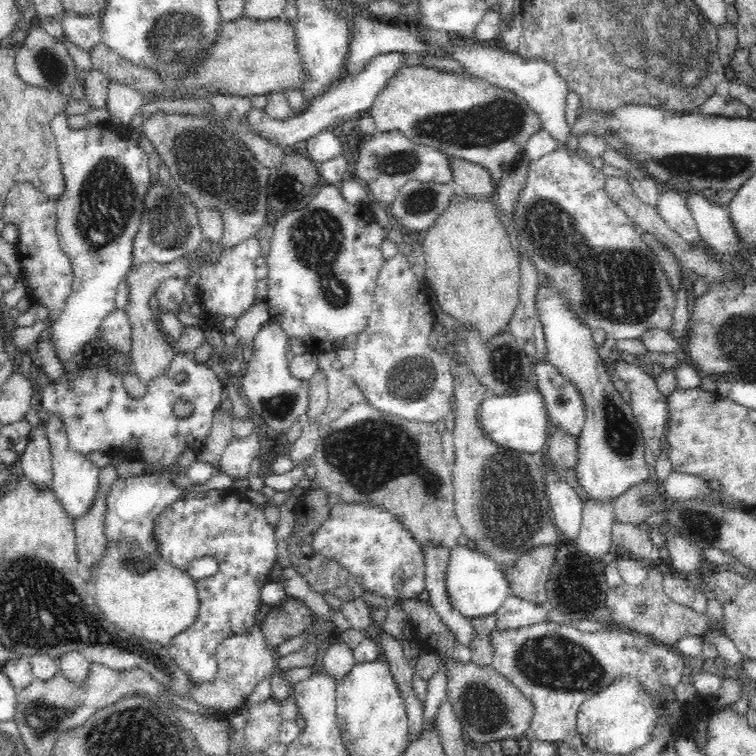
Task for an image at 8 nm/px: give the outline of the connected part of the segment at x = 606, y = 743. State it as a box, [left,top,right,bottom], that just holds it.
[577,679,654,754]

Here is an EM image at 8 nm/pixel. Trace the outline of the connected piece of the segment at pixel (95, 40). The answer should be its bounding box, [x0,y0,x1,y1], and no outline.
[61,12,102,55]

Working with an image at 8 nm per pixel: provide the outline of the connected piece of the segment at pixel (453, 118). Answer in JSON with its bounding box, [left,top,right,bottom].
[368,65,541,180]

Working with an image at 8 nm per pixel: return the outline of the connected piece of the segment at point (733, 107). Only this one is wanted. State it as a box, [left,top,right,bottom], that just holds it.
[696,80,752,118]

